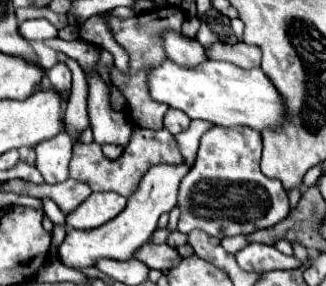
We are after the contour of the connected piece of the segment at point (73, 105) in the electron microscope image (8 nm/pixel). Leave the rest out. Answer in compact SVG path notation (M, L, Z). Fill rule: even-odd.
M57 53L59 62L65 63L71 73L73 73L73 89L71 89L71 97L67 101L67 109L65 109L65 131L71 135L73 141L77 141L77 135L89 127L89 115L87 115L87 81L85 81L85 73L79 67L79 63L75 63L75 59L67 57L63 53Z

